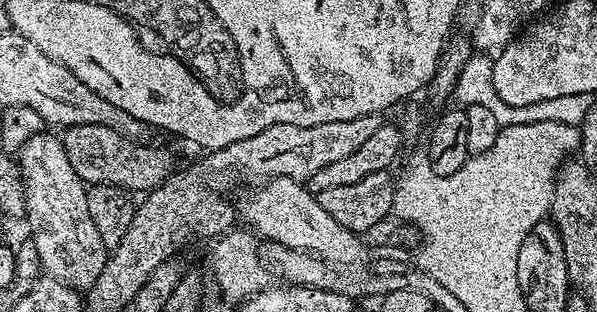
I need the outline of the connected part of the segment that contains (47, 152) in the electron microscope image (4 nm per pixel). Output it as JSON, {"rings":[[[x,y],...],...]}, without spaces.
{"rings":[[[43,131],[30,137],[18,152],[19,169],[21,171],[22,186],[25,187],[25,220],[32,229],[31,244],[34,244],[40,257],[43,270],[49,275],[63,282],[70,288],[88,291],[98,281],[104,263],[109,257],[109,248],[100,238],[100,231],[89,214],[87,186],[76,175],[76,171],[69,162],[67,152],[64,151],[61,138]]]}

